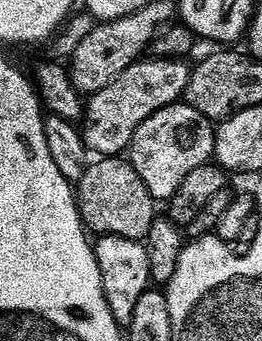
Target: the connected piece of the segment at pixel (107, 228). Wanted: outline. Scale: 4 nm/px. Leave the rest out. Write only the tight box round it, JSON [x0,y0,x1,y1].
[76,157,156,242]

